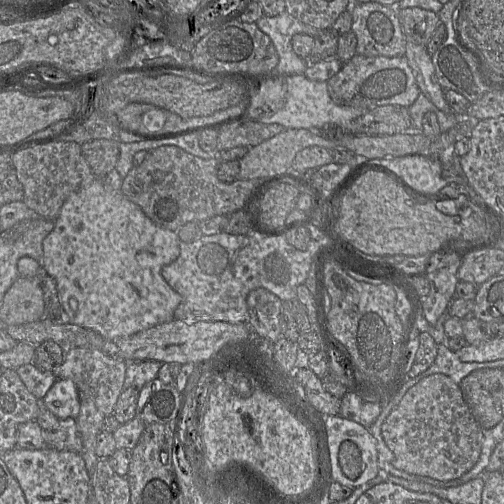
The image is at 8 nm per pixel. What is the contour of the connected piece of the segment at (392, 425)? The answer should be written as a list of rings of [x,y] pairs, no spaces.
[[[432,374],[410,387],[381,426],[382,438],[393,453],[392,465],[410,474],[453,480],[479,460],[483,429],[471,414],[458,384],[444,374]]]

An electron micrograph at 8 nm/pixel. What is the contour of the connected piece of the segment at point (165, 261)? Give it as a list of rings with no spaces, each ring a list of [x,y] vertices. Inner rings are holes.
[[[96,177],[91,183],[84,184],[80,189],[72,193],[62,205],[58,216],[54,220],[53,230],[43,240],[41,264],[46,273],[56,282],[58,296],[64,311],[64,319],[69,323],[92,330],[107,340],[114,340],[131,336],[156,325],[174,320],[174,312],[181,303],[182,297],[166,282],[161,274],[161,270],[164,266],[171,264],[178,258],[180,253],[179,244],[180,238],[177,232],[155,224],[146,216],[141,207],[130,201],[121,190],[115,191],[107,188],[103,180]]]

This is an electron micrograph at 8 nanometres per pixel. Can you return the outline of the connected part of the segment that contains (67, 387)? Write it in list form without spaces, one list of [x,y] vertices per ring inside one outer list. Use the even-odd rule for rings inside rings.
[[[57,379],[42,400],[42,406],[59,419],[77,419],[80,399],[76,384],[70,379]]]

